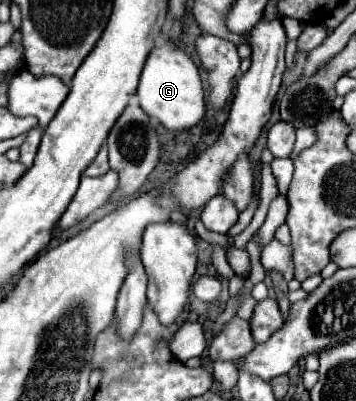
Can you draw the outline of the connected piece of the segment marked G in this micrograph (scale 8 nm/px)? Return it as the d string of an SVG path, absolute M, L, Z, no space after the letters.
M161 44L147 56L141 72L137 98L141 108L157 118L167 130L187 130L197 126L205 116L205 90L197 66L175 44Z

